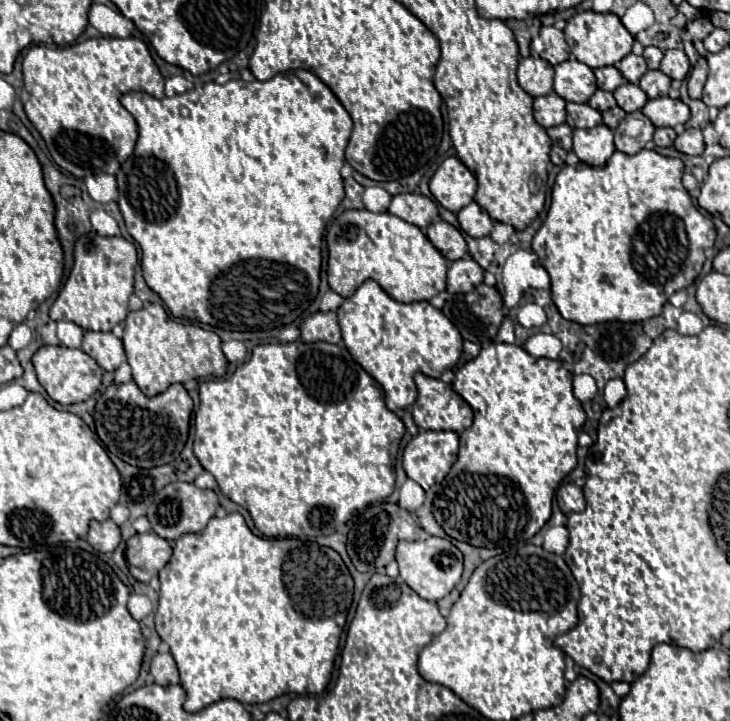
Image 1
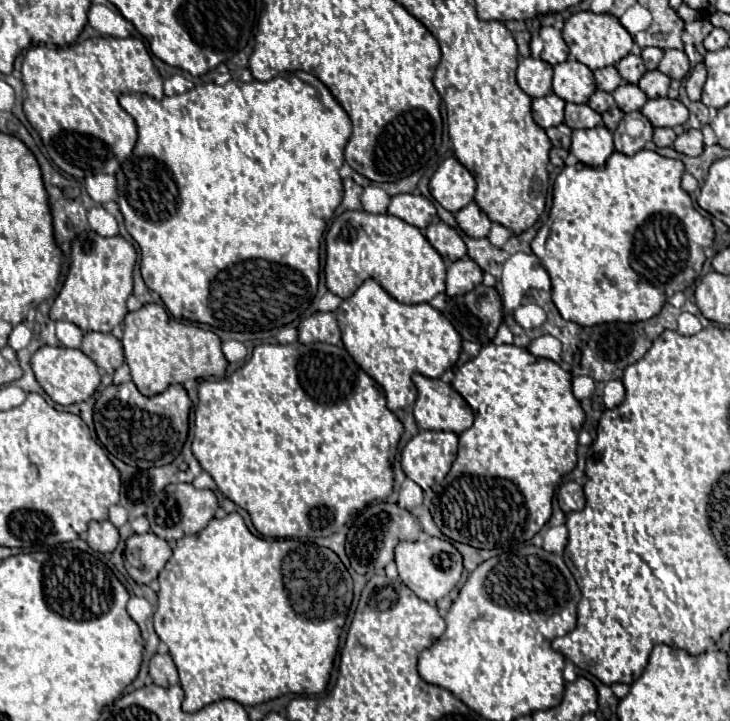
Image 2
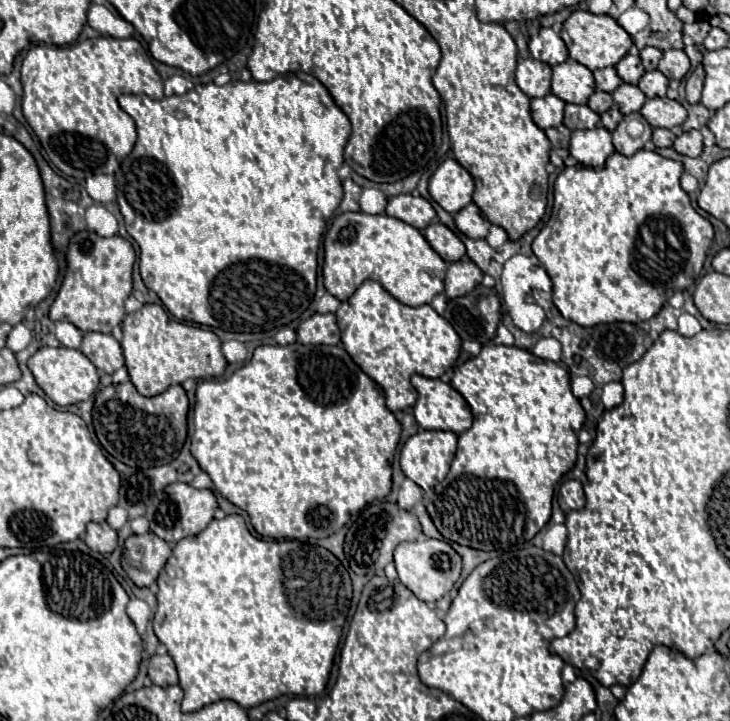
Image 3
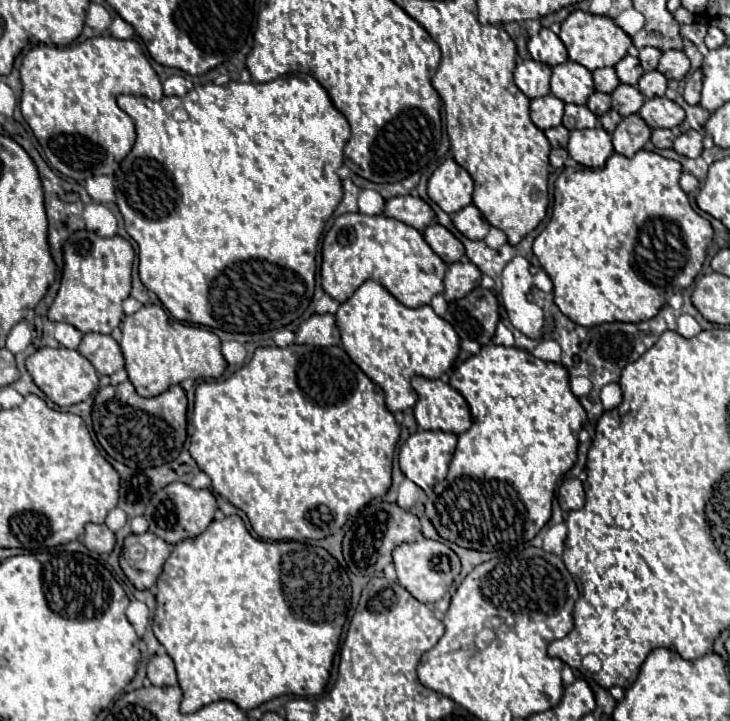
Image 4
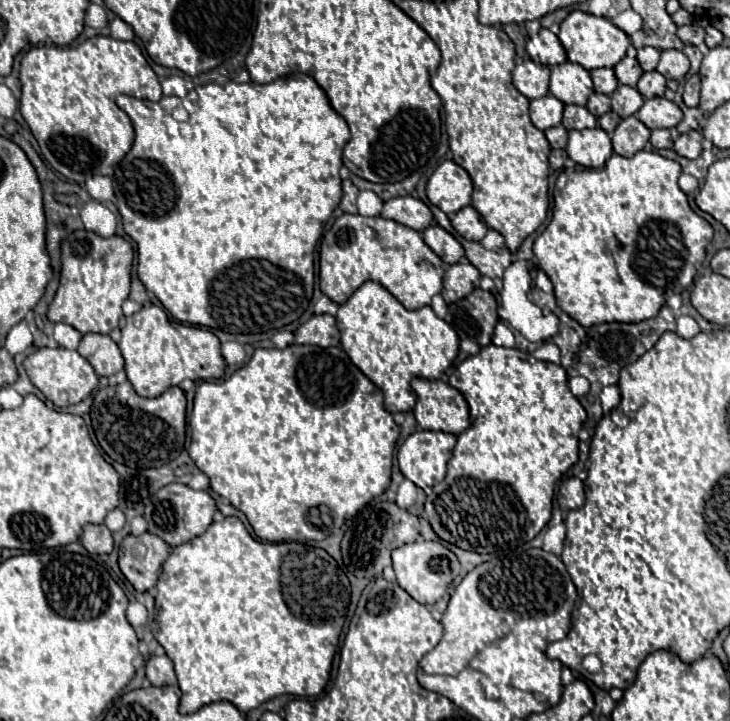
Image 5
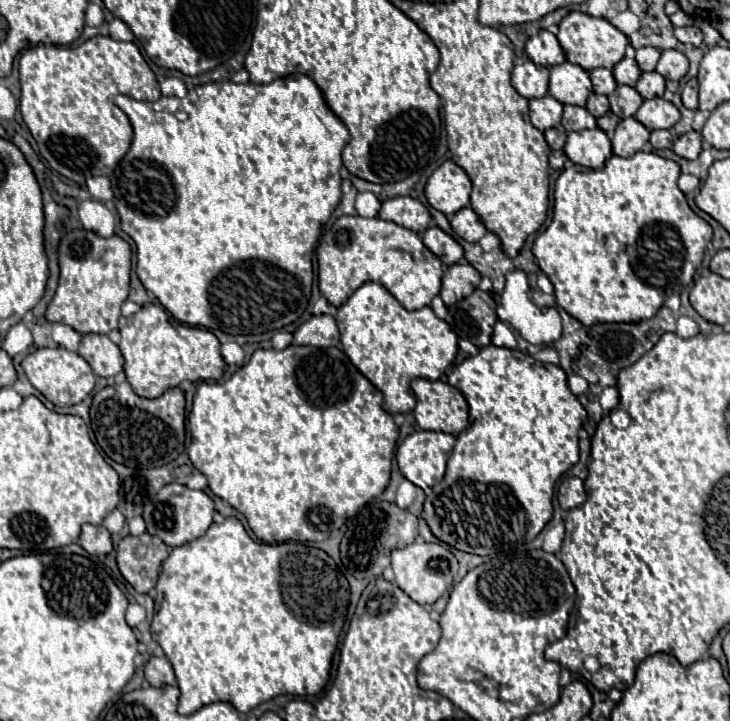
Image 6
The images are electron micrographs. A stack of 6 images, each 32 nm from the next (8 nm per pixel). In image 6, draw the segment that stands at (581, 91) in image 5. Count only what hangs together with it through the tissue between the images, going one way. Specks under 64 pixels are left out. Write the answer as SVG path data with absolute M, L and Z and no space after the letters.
M564 62L550 68L550 96L562 104L586 106L586 100L592 92L590 76L584 68Z

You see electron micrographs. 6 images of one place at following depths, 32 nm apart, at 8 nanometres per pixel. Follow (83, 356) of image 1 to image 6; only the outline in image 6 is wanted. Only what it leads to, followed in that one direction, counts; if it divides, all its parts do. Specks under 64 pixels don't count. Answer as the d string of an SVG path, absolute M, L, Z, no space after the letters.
M38 348L36 352L28 354L22 360L22 368L30 384L36 390L40 390L46 400L50 400L54 406L60 406L60 408L82 402L96 386L96 376L90 364L78 352L70 352L66 348Z

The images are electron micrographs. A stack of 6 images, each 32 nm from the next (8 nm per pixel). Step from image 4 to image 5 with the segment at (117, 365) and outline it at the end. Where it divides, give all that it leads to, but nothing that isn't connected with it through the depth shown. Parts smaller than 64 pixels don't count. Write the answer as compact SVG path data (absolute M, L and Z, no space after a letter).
M86 334L78 352L94 366L98 376L112 376L124 368L124 358L118 344L104 334Z

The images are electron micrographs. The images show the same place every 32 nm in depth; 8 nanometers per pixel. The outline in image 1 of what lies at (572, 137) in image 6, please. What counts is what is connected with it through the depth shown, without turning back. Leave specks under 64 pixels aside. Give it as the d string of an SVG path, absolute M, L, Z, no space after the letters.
M598 124L588 130L574 130L574 152L590 166L604 166L614 154L612 130L606 124Z

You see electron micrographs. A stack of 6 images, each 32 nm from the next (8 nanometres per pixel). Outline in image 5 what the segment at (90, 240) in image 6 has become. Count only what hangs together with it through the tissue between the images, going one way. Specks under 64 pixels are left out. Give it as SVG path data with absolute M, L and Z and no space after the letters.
M76 230L62 242L62 272L56 298L48 306L50 322L64 322L78 332L110 334L122 318L122 302L130 294L134 250L122 236L102 238L88 230Z

